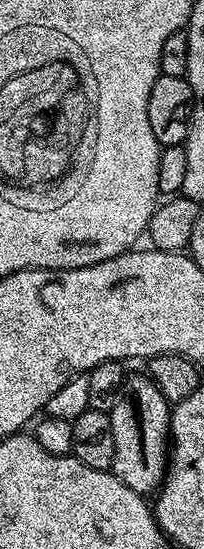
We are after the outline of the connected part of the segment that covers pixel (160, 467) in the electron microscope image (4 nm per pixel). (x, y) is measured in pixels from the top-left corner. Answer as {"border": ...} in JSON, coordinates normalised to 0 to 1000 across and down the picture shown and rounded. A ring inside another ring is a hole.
{"border":[[[637,681],[613,694],[613,710],[598,712],[583,730],[529,750],[544,767],[544,789],[564,789],[564,840],[549,847],[549,860],[642,891],[662,891],[676,902],[725,903],[784,889],[789,874],[809,869],[819,849],[819,816],[833,812],[828,798],[828,760],[838,736],[779,716],[765,701],[730,692],[725,681]]]}

